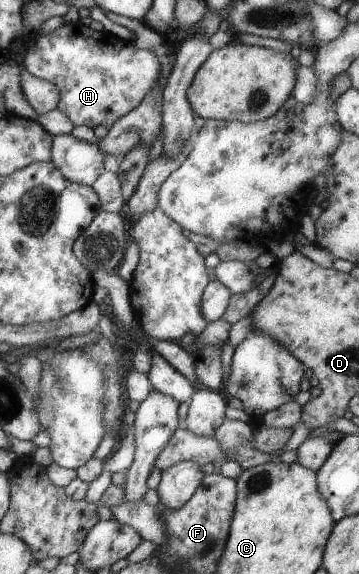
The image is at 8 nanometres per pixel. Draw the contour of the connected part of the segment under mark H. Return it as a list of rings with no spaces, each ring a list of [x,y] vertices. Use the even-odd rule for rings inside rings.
[[[63,22],[48,35],[36,33],[24,51],[23,66],[30,75],[50,81],[56,87],[60,97],[55,108],[60,109],[72,125],[84,125],[90,129],[102,125],[107,130],[119,117],[132,111],[142,101],[142,97],[146,97],[146,93],[154,87],[160,71],[155,48],[136,49],[132,41],[121,40],[105,31],[96,32],[78,22]]]

